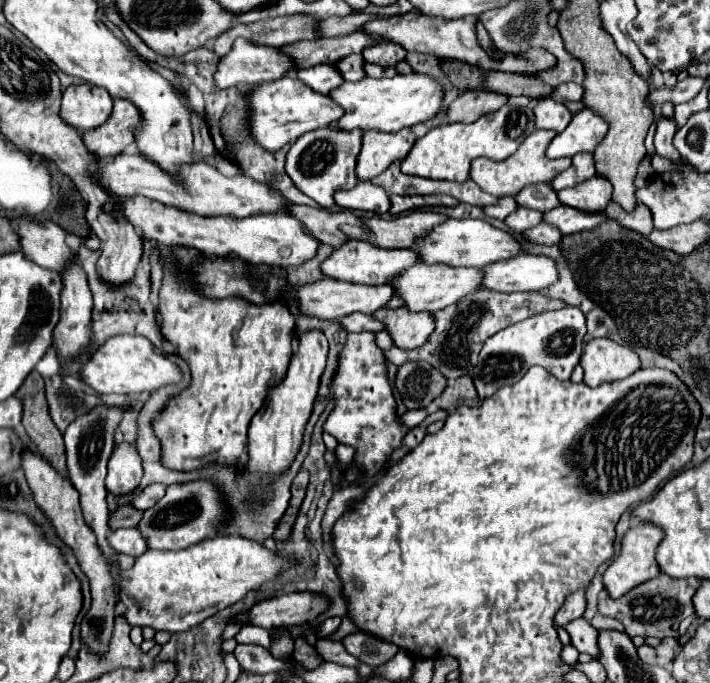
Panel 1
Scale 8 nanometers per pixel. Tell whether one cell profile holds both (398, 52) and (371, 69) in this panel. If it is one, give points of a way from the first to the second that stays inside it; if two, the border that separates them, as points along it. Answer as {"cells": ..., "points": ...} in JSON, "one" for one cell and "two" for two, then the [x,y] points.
{"cells":"two","points":[[365,63],[374,63],[385,67],[392,67],[396,65]]}

